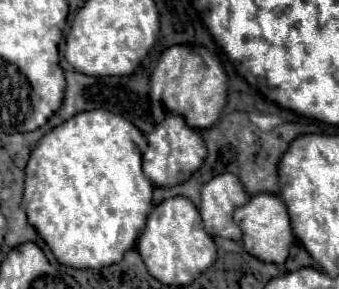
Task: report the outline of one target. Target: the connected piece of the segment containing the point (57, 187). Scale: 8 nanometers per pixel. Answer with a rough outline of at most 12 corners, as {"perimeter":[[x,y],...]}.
{"perimeter":[[82,111],[30,153],[28,223],[102,269],[152,209],[134,127]]}

